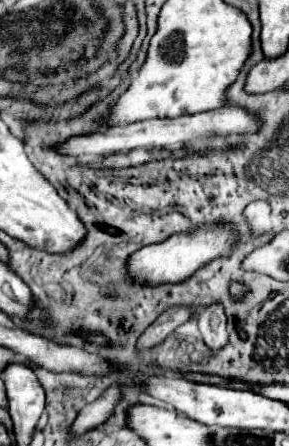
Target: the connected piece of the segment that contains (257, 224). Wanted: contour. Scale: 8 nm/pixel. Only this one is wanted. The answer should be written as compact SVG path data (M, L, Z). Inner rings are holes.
M254 201L246 207L246 217L252 225L254 235L262 235L272 229L272 219L270 219L270 203L268 201Z

